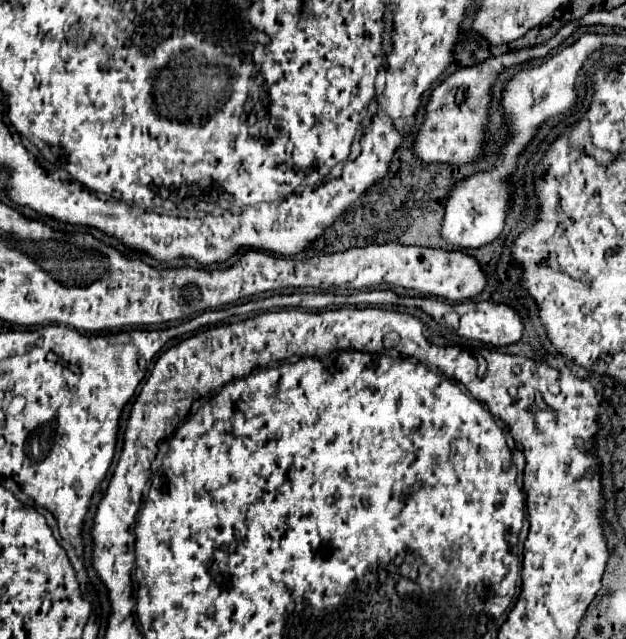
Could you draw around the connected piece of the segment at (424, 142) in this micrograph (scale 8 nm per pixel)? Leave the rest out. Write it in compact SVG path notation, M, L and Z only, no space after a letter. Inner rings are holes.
M559 30L553 38L545 40L539 46L521 48L521 50L509 50L501 56L487 58L485 62L479 62L475 66L463 66L451 76L447 76L429 96L429 102L425 106L425 120L419 128L415 140L411 142L413 154L423 162L447 162L447 164L467 164L473 162L481 154L481 144L487 139L486 125L487 113L491 103L491 84L495 80L495 74L499 74L503 68L523 64L531 58L543 58L551 50L555 50L569 34L569 30ZM459 88L465 88L463 102L457 104L455 94Z

